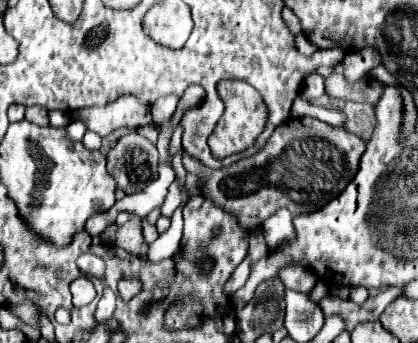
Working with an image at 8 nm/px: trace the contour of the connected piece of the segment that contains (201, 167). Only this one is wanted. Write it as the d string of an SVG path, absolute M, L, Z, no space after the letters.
M305 116L283 122L263 150L227 168L209 168L189 154L183 156L183 166L201 178L199 192L203 198L233 214L243 230L255 232L281 208L287 208L293 216L303 216L331 202L353 180L363 152L365 142L359 136Z

